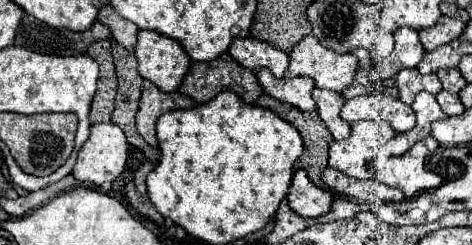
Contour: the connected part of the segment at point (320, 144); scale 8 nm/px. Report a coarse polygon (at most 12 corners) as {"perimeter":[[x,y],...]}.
{"perimeter":[[267,94],[255,104],[299,130],[305,150],[295,170],[325,188],[321,172],[333,136],[319,114],[295,110]]}

